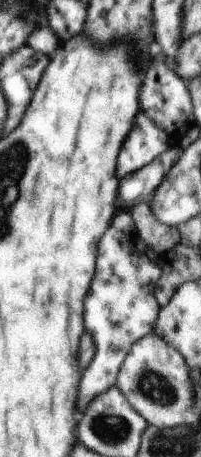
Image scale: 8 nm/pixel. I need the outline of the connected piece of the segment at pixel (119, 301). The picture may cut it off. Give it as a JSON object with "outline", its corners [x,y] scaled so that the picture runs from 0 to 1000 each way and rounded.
{"outline":[[[637,464],[577,468],[537,495],[537,508],[488,534],[478,600],[448,626],[448,643],[418,656],[418,709],[478,744],[478,775],[398,836],[398,888],[438,884],[483,862],[572,842],[587,812],[647,770],[642,761],[761,726],[801,676],[771,650],[771,626],[796,602],[796,573],[701,523],[662,477],[647,477]]]}

